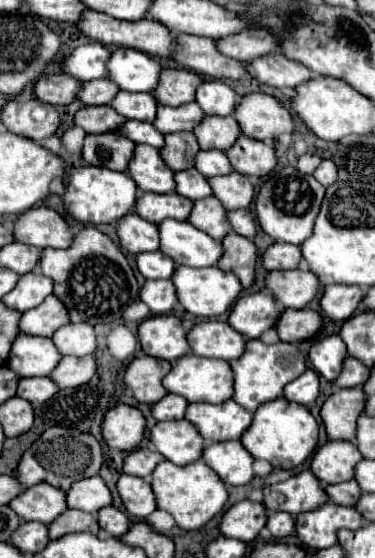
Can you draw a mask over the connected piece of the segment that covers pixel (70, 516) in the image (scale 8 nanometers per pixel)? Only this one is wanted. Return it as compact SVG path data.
M66 509L62 513L62 517L58 517L56 521L52 521L48 525L48 537L50 539L58 539L62 535L68 533L76 533L76 531L88 531L92 535L98 533L98 519L92 513L86 511L76 511L76 509Z

